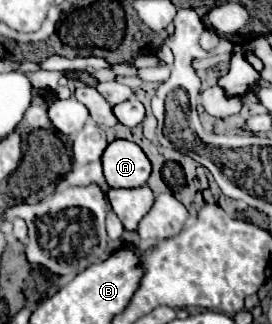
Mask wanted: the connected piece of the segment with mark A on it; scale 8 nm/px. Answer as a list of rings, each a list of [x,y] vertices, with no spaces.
[[[115,140],[103,154],[103,172],[111,188],[139,188],[151,176],[151,162],[137,144]]]

